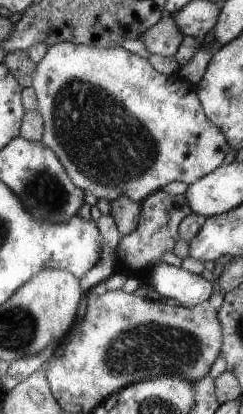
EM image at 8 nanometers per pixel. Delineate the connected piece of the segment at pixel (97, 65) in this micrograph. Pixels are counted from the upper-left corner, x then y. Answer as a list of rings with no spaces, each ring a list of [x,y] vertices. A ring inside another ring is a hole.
[[[68,42],[54,44],[49,47],[47,54],[43,56],[43,60],[37,63],[37,68],[33,75],[31,87],[36,92],[38,100],[38,111],[42,113],[42,119],[45,121],[45,134],[42,136],[43,144],[54,149],[59,160],[66,167],[67,176],[71,177],[80,189],[91,192],[98,200],[107,200],[111,203],[117,200],[119,196],[127,196],[135,202],[142,202],[154,192],[161,191],[162,188],[173,182],[185,182],[185,184],[195,183],[197,180],[207,176],[209,172],[215,171],[215,168],[221,166],[225,154],[227,154],[226,135],[218,126],[216,126],[206,115],[203,110],[201,99],[194,86],[183,80],[178,73],[169,76],[157,72],[151,66],[151,63],[141,56],[130,53],[121,45],[113,48],[93,48],[90,46],[76,45]]]

